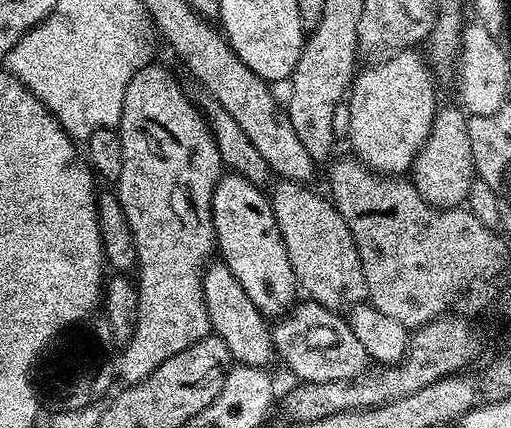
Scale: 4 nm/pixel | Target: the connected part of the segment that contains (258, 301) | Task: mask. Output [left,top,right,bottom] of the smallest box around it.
[213,171,299,319]

